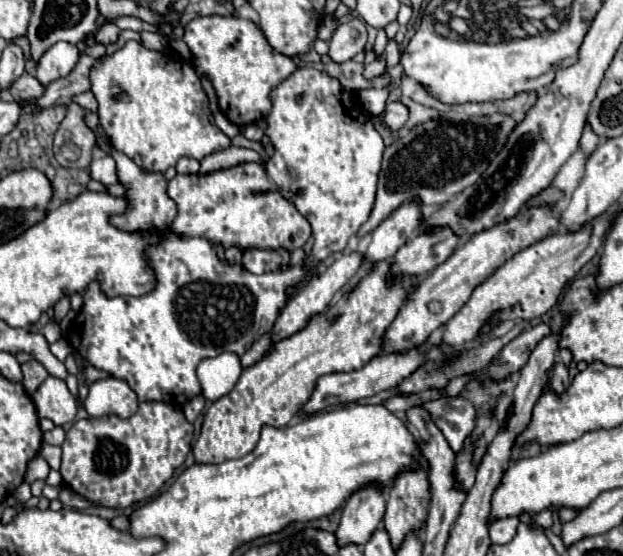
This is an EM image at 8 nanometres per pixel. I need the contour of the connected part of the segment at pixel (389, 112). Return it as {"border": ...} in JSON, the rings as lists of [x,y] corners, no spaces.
{"border":[[[401,101],[387,103],[387,107],[385,107],[385,121],[387,121],[387,125],[393,131],[403,129],[403,125],[407,123],[407,119],[409,119],[409,109]]]}

